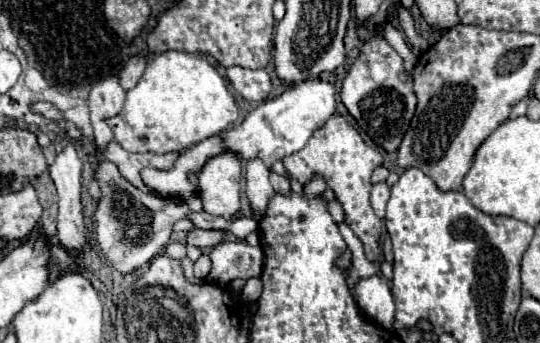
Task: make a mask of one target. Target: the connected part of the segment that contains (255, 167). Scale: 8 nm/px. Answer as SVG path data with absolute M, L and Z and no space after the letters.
M249 160L247 162L247 190L245 190L255 220L259 222L265 216L267 202L275 194L271 182L269 182L269 168L261 160Z

